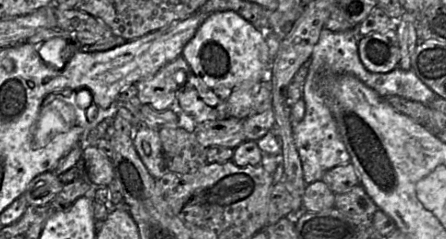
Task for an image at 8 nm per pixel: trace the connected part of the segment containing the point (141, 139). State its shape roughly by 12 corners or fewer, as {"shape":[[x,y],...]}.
{"shape":[[142,124],[133,144],[149,173],[166,165],[159,130]]}

